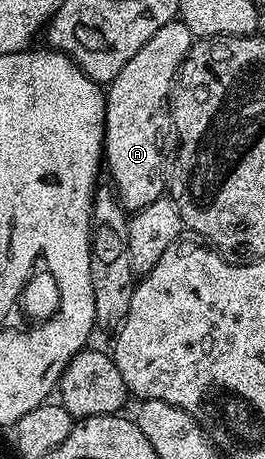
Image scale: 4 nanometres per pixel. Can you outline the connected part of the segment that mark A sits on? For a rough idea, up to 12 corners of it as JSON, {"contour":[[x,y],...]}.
{"contour":[[161,25],[106,84],[103,158],[128,212],[164,198],[163,130],[193,36]]}

